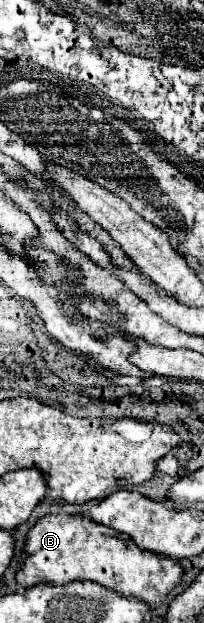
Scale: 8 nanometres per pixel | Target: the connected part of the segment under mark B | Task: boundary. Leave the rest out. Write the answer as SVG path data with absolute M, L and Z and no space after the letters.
M48 514L40 518L26 534L24 558L16 572L16 582L22 588L32 588L36 584L64 586L76 580L90 580L120 596L136 598L150 606L158 606L180 578L182 568L176 560L144 552L130 536L96 524L80 514Z

